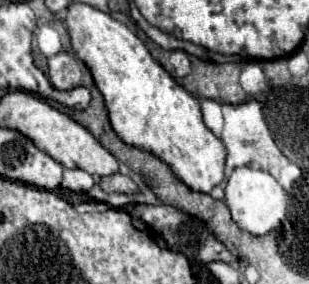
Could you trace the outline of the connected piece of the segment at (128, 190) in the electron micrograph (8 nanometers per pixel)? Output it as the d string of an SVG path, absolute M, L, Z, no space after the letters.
M111 174L111 176L103 176L99 186L105 190L105 192L123 192L123 194L135 194L139 188L137 184L129 178L129 176L123 176L123 174Z

